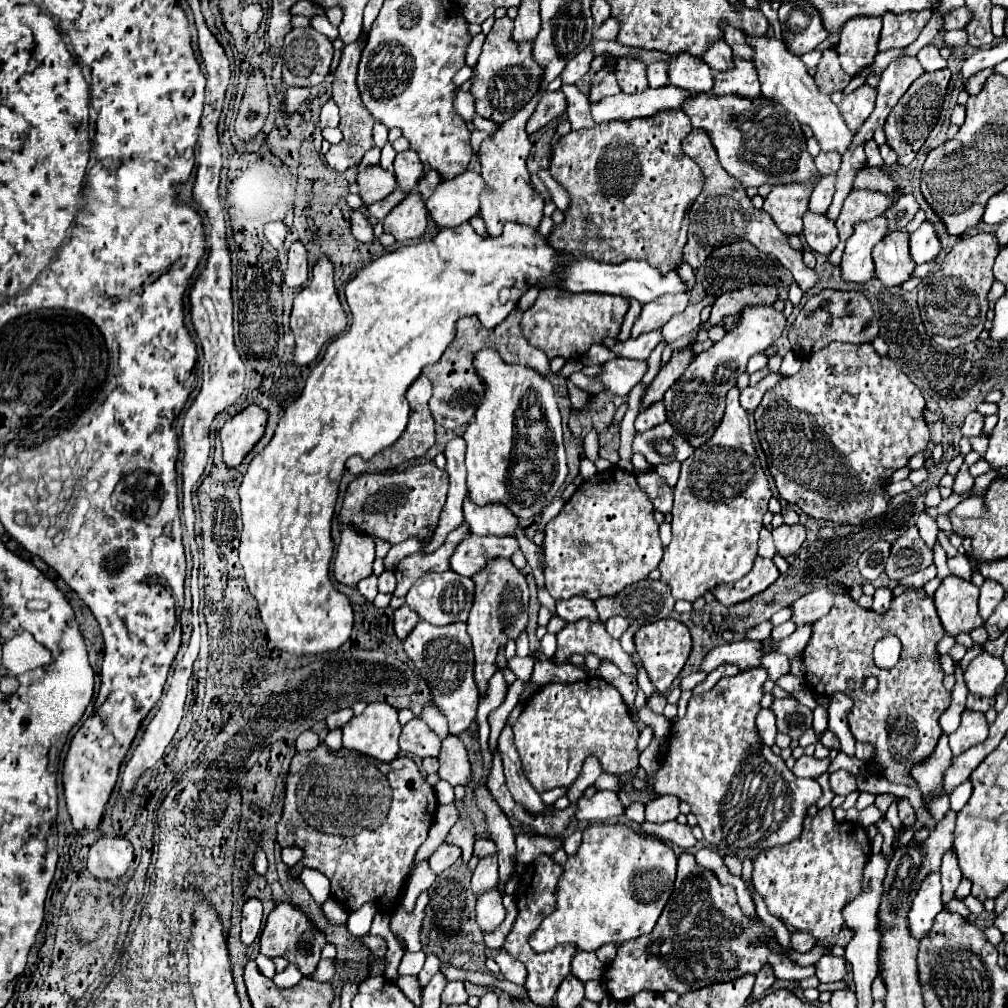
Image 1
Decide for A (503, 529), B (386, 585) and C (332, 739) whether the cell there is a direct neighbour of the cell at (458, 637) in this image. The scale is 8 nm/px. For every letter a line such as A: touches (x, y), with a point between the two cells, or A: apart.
A: apart
B: apart
C: apart

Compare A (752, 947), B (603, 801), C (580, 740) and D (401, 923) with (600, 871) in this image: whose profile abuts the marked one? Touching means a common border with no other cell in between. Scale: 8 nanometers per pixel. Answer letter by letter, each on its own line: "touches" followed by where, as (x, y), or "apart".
A: touches (661, 912)
B: touches (603, 822)
C: apart
D: apart

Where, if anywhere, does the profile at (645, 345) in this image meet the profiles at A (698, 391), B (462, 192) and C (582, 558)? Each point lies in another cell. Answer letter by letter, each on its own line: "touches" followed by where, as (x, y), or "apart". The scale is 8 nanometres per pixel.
A: apart
B: apart
C: apart

